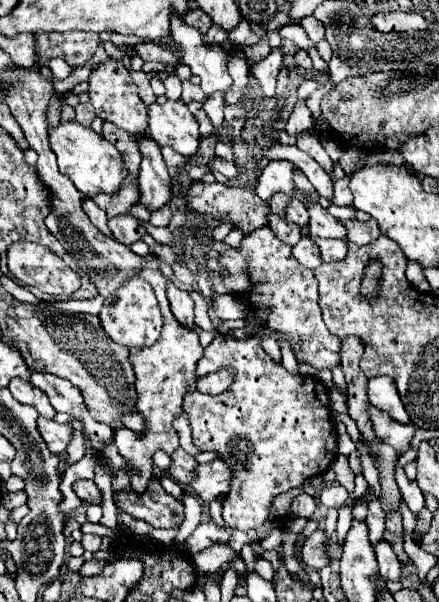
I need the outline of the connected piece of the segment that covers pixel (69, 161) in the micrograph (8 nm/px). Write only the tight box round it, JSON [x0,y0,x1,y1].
[50,121,128,197]

